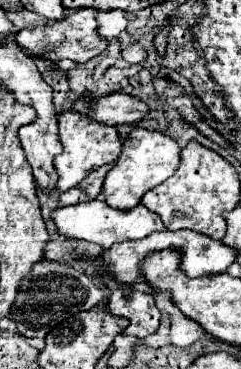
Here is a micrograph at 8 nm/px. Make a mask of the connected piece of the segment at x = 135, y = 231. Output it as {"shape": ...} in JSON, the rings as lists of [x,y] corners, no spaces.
{"shape":[[[100,199],[70,205],[70,207],[60,207],[52,213],[52,219],[54,219],[60,235],[92,241],[92,243],[98,243],[102,249],[110,249],[114,243],[122,243],[122,241],[144,239],[154,231],[166,231],[162,219],[158,215],[154,215],[152,211],[148,211],[144,205],[136,205],[130,211],[118,211],[118,209],[110,209]]]}

